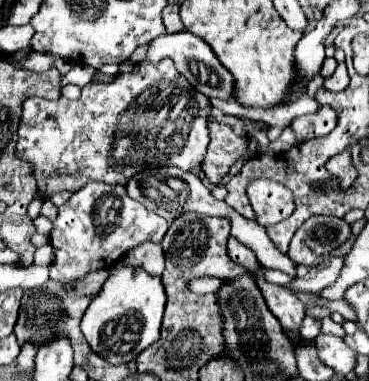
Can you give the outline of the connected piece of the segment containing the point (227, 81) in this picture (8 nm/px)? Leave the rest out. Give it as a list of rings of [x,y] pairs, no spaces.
[[[181,31],[181,33],[175,33],[175,35],[161,35],[161,39],[153,39],[153,43],[149,43],[147,61],[157,61],[157,59],[163,59],[163,57],[171,57],[177,71],[181,75],[185,75],[187,81],[197,91],[207,95],[209,99],[221,99],[221,101],[233,101],[235,99],[233,75],[219,63],[213,49],[205,41],[195,37],[193,33]]]

